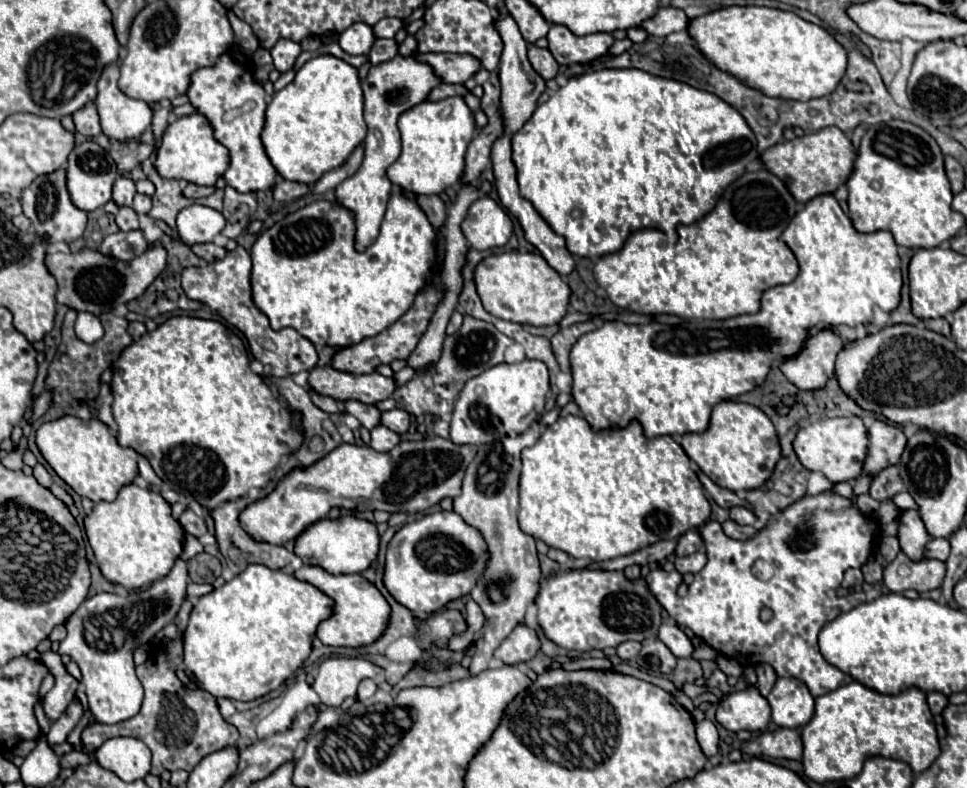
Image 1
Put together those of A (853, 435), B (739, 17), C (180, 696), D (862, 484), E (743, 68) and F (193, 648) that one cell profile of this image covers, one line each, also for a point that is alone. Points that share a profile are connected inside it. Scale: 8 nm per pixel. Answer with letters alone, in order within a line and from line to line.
A
B E
C
D
F

